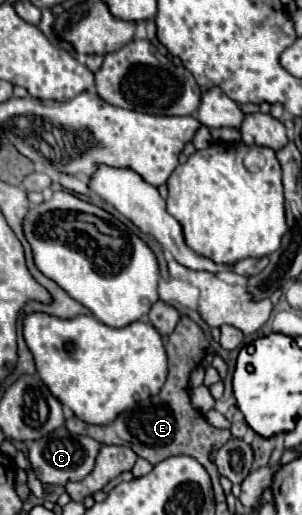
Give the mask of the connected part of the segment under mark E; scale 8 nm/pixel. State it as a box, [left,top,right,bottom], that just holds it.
[65,317,229,499]

